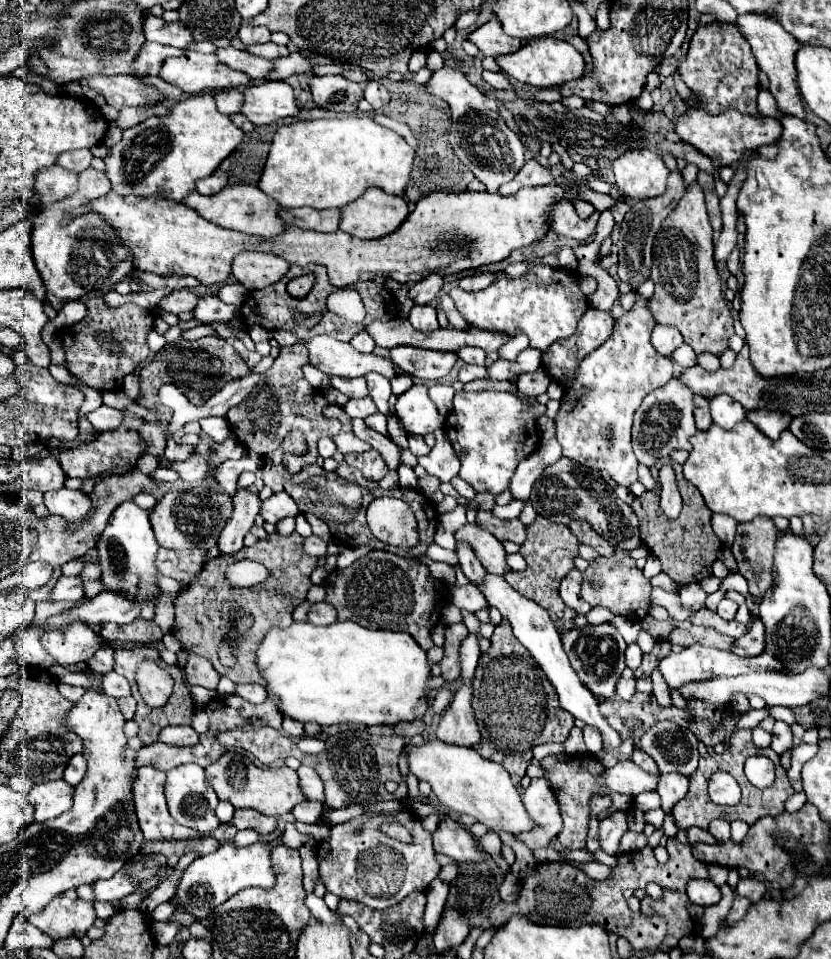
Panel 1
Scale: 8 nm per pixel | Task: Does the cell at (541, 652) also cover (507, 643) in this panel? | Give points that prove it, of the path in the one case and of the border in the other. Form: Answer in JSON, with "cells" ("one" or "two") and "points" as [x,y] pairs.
{"cells":"two","points":[[504,618],[513,628],[517,641],[527,648],[531,657],[537,662],[541,671],[545,673],[551,685],[555,688],[560,704]]}

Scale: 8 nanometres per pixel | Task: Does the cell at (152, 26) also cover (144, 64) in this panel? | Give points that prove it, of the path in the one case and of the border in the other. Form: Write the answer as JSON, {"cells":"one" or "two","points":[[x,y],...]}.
{"cells":"two","points":[[146,41],[162,43],[163,45],[170,45],[176,47],[177,49],[184,50]]}

